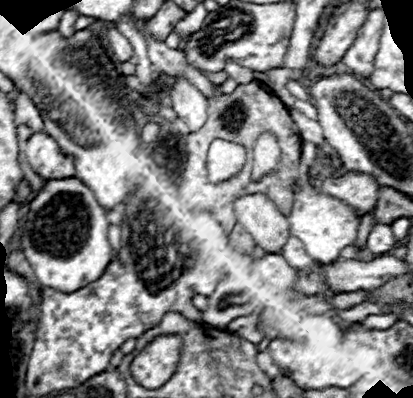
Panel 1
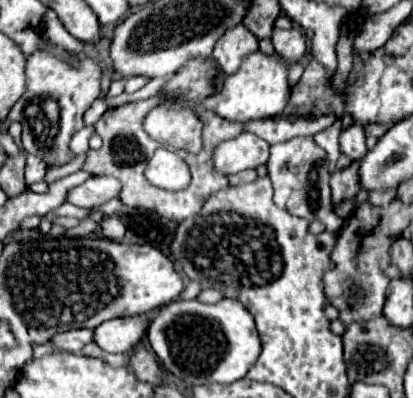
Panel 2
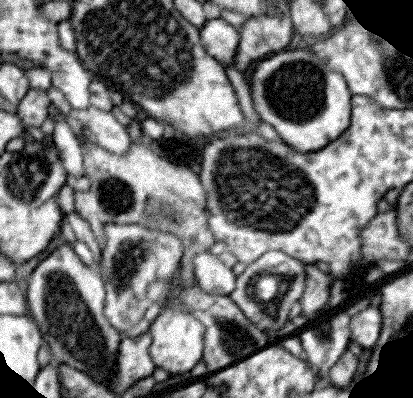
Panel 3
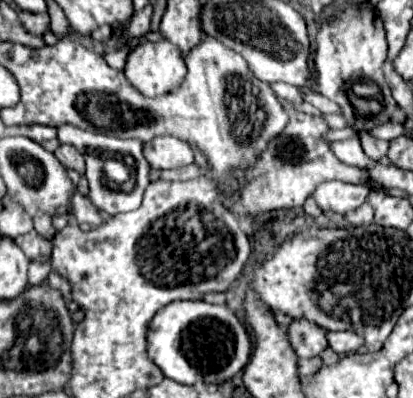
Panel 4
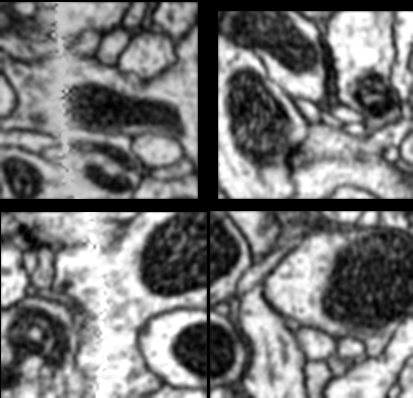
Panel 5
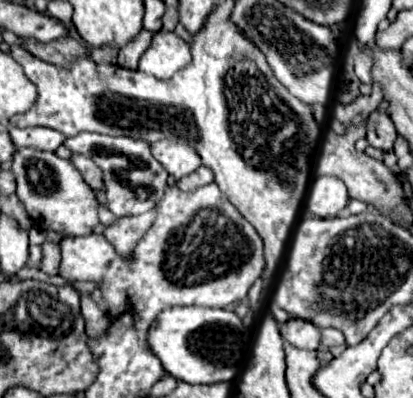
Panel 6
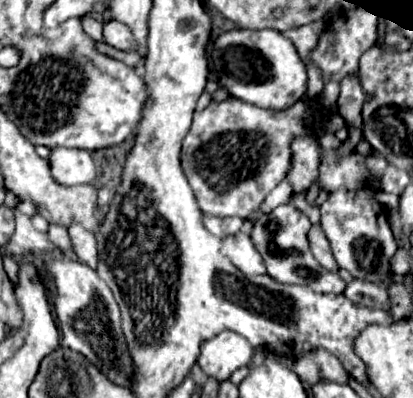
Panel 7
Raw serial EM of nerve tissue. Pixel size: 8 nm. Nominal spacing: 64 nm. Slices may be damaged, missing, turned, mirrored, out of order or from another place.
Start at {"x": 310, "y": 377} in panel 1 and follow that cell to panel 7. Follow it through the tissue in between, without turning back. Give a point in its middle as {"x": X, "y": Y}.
{"x": 356, "y": 226}

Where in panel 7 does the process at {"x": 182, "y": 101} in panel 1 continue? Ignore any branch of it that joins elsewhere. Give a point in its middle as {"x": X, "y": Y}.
{"x": 72, "y": 167}

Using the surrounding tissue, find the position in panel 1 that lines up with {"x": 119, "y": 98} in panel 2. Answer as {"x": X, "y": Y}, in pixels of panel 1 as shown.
{"x": 280, "y": 91}

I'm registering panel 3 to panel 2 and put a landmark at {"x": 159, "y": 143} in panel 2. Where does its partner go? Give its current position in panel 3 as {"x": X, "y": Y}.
{"x": 141, "y": 228}

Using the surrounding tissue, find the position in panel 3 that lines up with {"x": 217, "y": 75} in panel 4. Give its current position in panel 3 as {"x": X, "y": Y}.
{"x": 127, "y": 305}

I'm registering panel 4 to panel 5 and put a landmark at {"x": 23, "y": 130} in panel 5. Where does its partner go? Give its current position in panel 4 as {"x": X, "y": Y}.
{"x": 30, "y": 123}

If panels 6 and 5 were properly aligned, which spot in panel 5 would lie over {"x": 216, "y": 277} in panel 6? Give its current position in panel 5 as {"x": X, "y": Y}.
{"x": 199, "y": 280}

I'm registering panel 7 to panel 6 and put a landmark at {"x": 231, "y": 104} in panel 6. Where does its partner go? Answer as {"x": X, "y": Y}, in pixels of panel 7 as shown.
{"x": 170, "y": 290}

